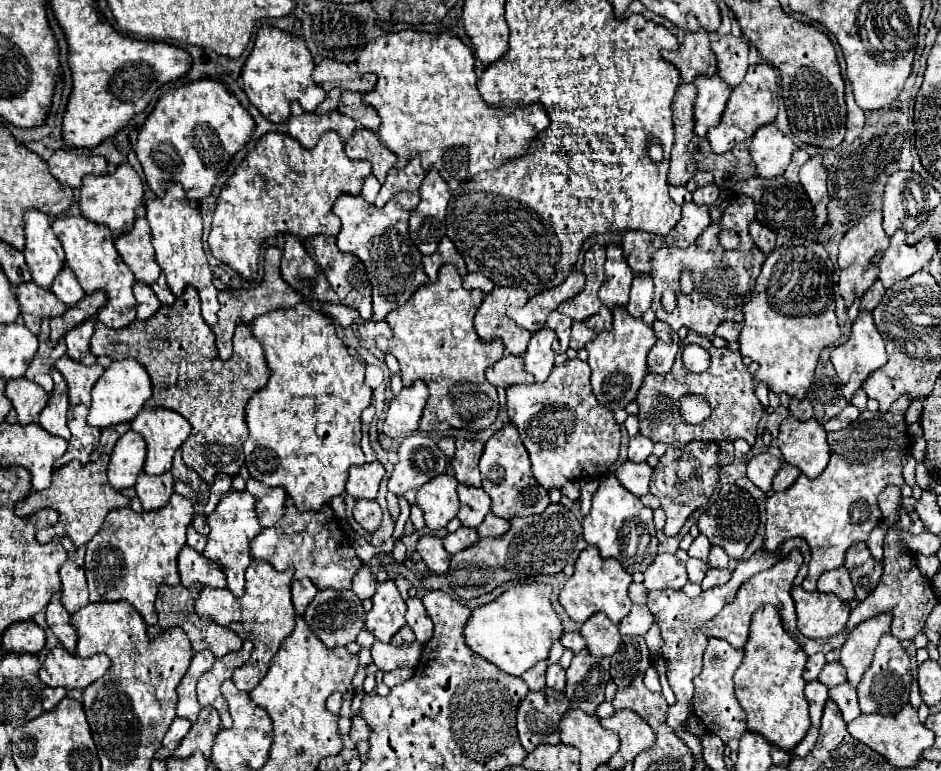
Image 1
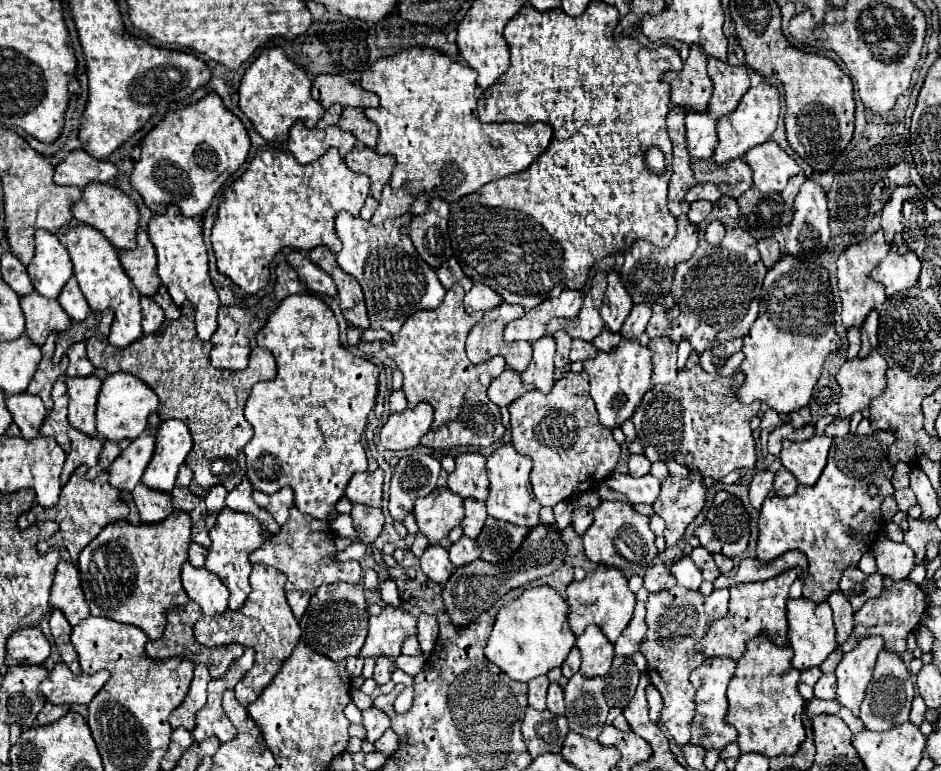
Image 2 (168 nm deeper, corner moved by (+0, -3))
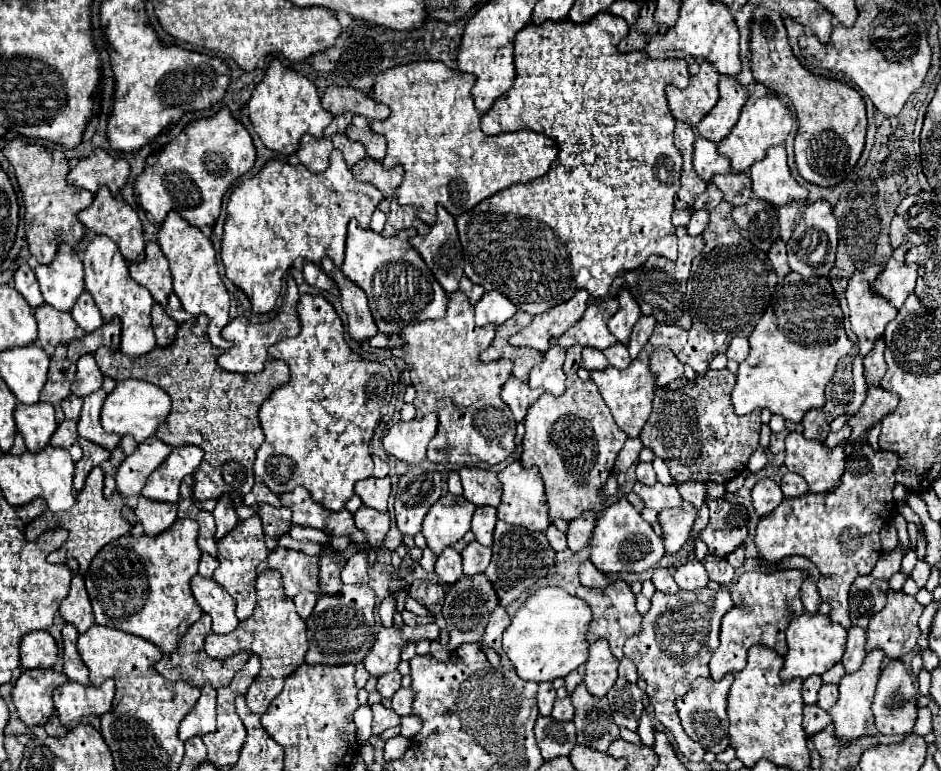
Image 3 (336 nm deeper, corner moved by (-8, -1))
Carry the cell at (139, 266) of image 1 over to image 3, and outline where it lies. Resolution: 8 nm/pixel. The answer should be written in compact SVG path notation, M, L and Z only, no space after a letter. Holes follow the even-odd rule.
M153 241L145 245L145 261L143 263L131 263L129 271L131 277L147 287L153 295L153 299L159 305L167 305L167 297L171 293L171 273L169 273L169 261L165 259L161 247Z

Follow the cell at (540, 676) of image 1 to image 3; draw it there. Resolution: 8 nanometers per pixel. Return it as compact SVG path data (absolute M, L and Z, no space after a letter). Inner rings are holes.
M539 683L539 693L537 693L537 707L541 715L551 715L555 701L555 687L551 683Z

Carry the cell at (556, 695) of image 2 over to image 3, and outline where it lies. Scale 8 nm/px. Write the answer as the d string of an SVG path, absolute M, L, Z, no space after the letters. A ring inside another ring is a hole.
M565 697L565 699L555 699L555 705L553 705L553 713L551 713L555 719L561 719L561 721L571 721L573 719L573 705L571 705L571 699Z

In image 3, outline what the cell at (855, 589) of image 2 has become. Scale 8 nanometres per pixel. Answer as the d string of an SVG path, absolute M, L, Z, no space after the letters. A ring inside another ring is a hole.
M863 575L855 579L855 583L851 585L851 599L849 599L851 621L867 629L871 615L875 615L885 607L887 589L889 583L885 579L875 579L871 575Z

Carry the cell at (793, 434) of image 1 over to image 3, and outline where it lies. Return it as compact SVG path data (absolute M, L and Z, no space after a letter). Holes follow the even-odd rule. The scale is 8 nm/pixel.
M789 433L785 437L785 467L793 473L799 473L813 493L827 493L835 487L839 477L845 471L845 451L841 445L829 449L825 443L819 443L817 439L805 439L801 433Z

